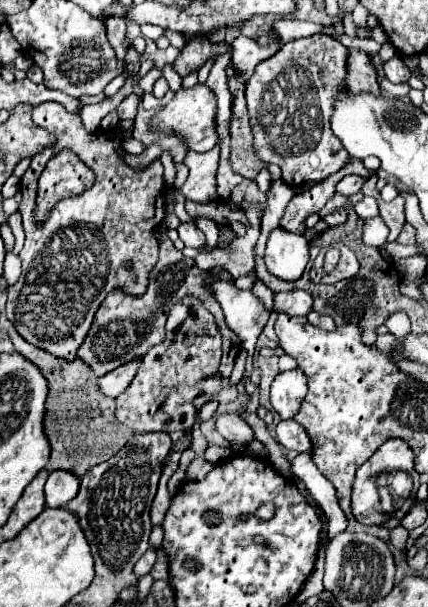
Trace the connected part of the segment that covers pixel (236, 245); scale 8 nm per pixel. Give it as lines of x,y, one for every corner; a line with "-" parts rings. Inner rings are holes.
259,207
248,210
246,216
249,225
243,237
235,239
227,248
214,248
210,252
200,253
193,260
195,265
201,270
208,270
214,266
224,267
233,274
234,278
239,278
252,270
255,266
253,247
261,233
261,219

